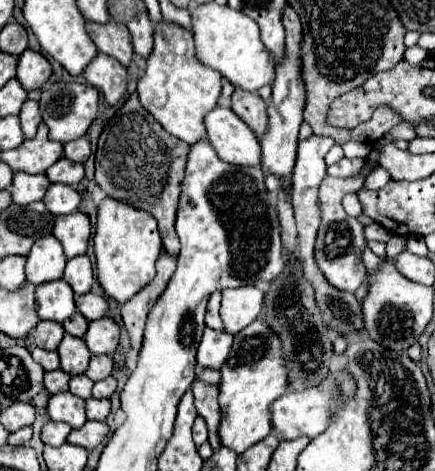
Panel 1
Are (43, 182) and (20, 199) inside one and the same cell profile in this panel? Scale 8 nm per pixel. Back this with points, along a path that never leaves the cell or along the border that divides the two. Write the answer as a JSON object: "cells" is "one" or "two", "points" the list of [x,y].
{"cells":"one","points":[[34,190]]}

